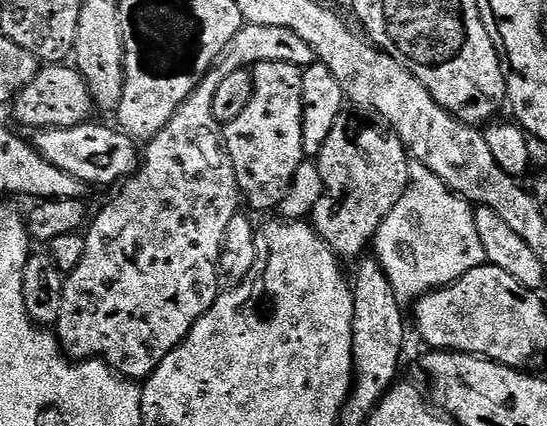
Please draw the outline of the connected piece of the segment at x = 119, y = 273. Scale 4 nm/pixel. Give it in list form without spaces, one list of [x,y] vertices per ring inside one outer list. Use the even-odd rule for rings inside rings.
[[[245,24],[203,82],[199,82],[183,106],[175,110],[171,122],[167,122],[167,126],[144,145],[139,171],[120,185],[121,193],[98,216],[96,213],[92,217],[84,233],[86,249],[82,260],[65,276],[63,310],[59,310],[55,335],[61,351],[70,360],[80,362],[100,358],[126,380],[144,382],[159,362],[163,362],[163,358],[187,338],[191,326],[211,310],[219,295],[217,284],[223,238],[231,218],[238,215],[240,208],[237,207],[243,204],[231,158],[225,152],[222,125],[215,122],[211,110],[215,89],[227,74],[235,74],[235,70],[259,62],[291,62],[291,66],[304,70],[314,60],[311,46],[307,46],[299,34],[279,26]]]

